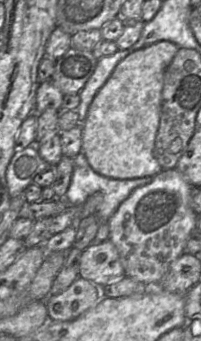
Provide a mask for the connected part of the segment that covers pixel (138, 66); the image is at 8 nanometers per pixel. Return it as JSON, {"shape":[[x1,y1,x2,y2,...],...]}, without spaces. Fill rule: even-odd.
{"shape":[[159,41,132,52,115,67,111,76,95,95,86,119,81,123,81,152,96,173,125,180,154,177,163,170,154,157,154,145,160,122,164,73,178,49,179,47,170,41]]}

